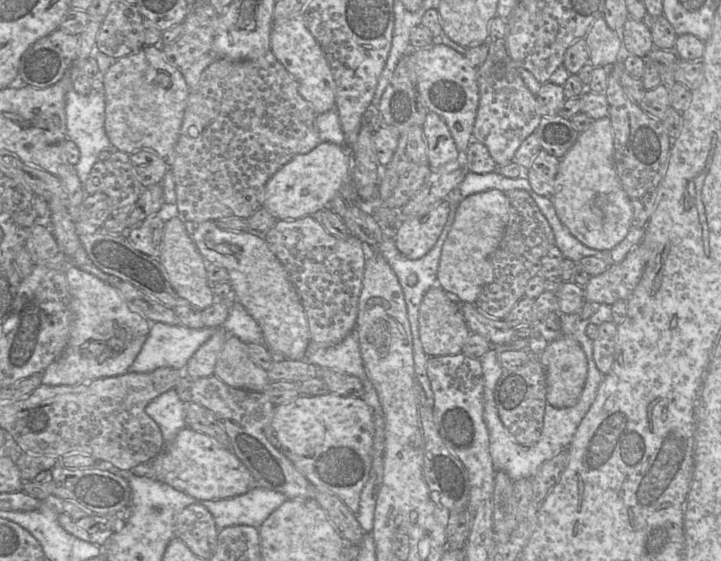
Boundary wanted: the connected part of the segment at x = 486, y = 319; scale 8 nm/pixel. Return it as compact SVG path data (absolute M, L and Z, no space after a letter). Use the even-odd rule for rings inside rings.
M464 302L459 305L470 332L482 335L492 346L508 345L517 339L514 328L503 319L486 315L472 303Z

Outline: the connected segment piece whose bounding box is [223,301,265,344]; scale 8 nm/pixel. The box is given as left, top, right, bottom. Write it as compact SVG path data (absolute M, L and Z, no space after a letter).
M235 301L231 306L223 328L225 328L229 335L238 337L246 344L265 343L259 324L238 301Z

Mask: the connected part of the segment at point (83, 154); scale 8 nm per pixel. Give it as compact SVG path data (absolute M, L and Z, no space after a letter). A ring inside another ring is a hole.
M71 89L67 92L65 99L67 137L79 148L80 158L75 165L75 169L80 181L84 184L93 165L99 160L98 155L100 152L113 147L105 132L105 95L103 92L98 92L94 89L88 95L81 95L74 89Z

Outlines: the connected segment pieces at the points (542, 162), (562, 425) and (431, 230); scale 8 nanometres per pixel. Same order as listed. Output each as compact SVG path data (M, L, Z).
M543 149L540 150L531 167L526 171L526 178L535 193L545 197L553 195L559 163L559 158Z
M600 304L598 310L588 319L582 319L579 314L560 314L560 319L561 330L559 331L550 329L543 321L537 322L533 326L529 337L528 350L534 356L539 357L552 341L561 336L570 337L577 341L585 352L588 363L587 379L581 396L575 405L566 408L556 408L549 403L546 404L542 433L537 443L533 446L522 446L517 443L500 419L495 402L495 389L504 369L498 361L496 348L491 347L491 349L480 358L484 378L483 418L489 434L489 451L493 466L495 471L504 471L513 481L523 478L531 479L545 461L552 459L562 450L568 450L581 422L593 405L605 377L596 366L593 356L593 340L588 338L586 328L590 323L599 326L604 322L612 321L611 306Z
M442 200L403 221L392 232L399 252L411 260L425 256L440 237L449 212L450 204L447 200Z

